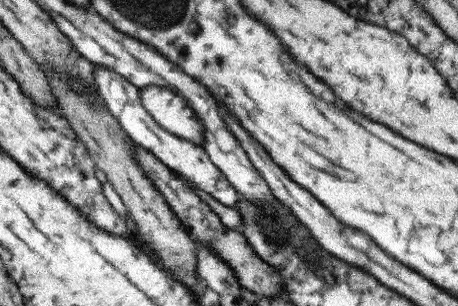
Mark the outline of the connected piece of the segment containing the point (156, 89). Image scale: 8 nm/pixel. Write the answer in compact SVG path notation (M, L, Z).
M157 85L142 86L138 90L141 105L147 115L164 131L194 145L202 145L202 127L194 111L190 110L183 97L176 95L172 90Z

